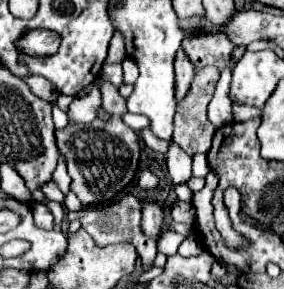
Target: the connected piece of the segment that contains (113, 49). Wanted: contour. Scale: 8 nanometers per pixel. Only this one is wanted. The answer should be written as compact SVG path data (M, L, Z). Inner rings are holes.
M114 29L114 37L110 41L110 51L108 51L108 59L106 63L120 63L126 57L126 49L124 49L124 35Z

